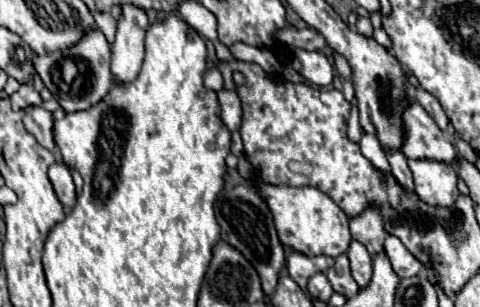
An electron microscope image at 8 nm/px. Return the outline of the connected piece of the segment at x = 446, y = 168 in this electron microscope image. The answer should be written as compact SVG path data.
M409 159L415 193L429 205L451 207L457 197L457 173L449 163L433 159Z

